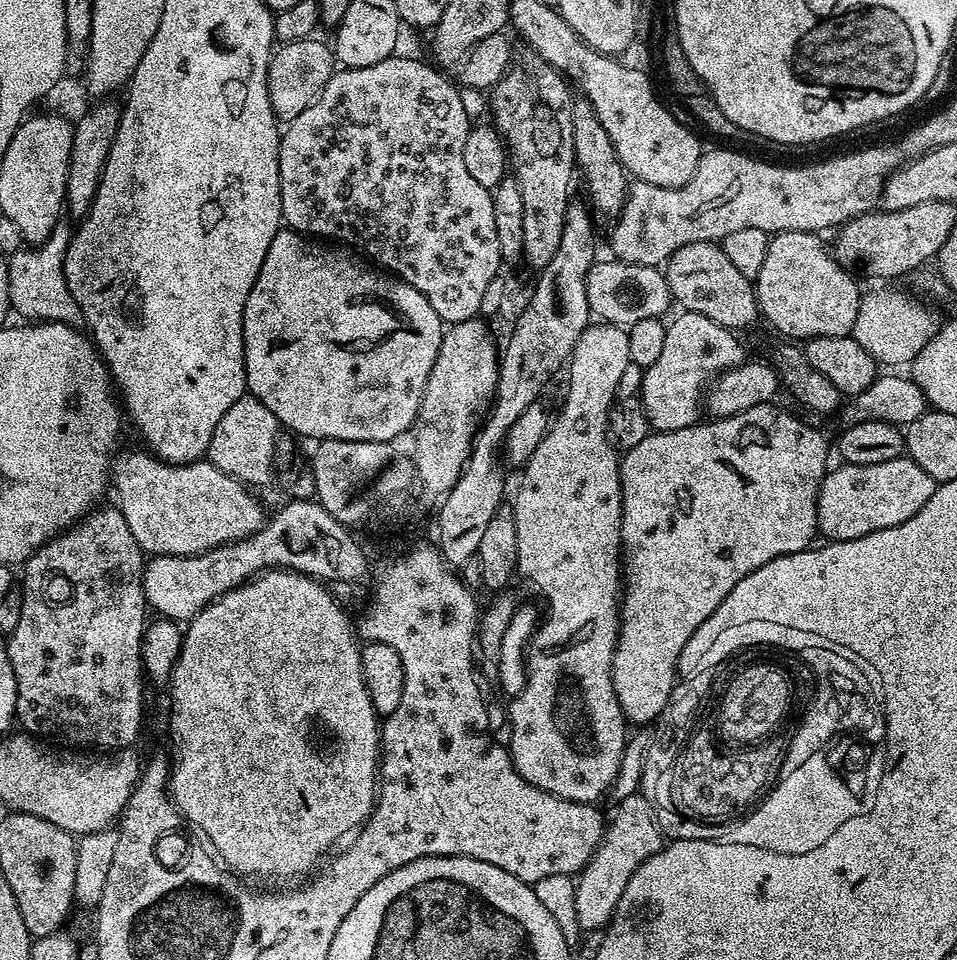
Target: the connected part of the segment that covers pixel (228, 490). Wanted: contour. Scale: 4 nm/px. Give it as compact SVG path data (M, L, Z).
M120 450L113 455L110 461L110 488L111 491L116 491L115 505L145 555L198 555L220 545L244 539L261 529L266 514L263 514L259 502L251 496L252 492L230 474L216 469L204 458L197 460L195 464L166 464L153 458L147 451L144 452Z

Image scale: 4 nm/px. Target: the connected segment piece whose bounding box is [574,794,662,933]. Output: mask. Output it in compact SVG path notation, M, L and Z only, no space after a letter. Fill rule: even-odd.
M637 794L622 798L615 807L612 816L610 812L610 823L604 829L604 837L575 881L574 907L577 922L585 933L595 928L603 929L607 925L616 912L616 903L622 898L622 890L626 890L626 882L630 882L634 870L638 870L638 866L662 846L661 825L654 818L644 796Z

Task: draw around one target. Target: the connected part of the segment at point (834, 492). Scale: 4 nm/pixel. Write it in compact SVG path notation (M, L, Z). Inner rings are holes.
M907 455L896 456L890 462L841 464L841 468L833 467L825 475L816 499L816 526L819 535L828 542L862 538L898 526L914 518L938 487L938 482Z

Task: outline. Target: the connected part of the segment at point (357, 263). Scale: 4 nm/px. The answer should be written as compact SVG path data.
M281 227L278 234L274 234L274 242L270 242L270 250L266 250L266 258L262 262L262 270L258 270L258 278L254 278L254 286L250 290L250 294L246 298L246 306L244 307L244 379L246 388L251 395L256 396L262 405L266 406L274 417L276 417L281 425L292 432L297 432L300 436L309 436L312 442L319 442L326 439L348 439L350 442L378 442L389 443L395 441L395 436L400 436L409 431L416 420L416 411L422 402L422 394L426 382L430 378L430 370L434 366L434 362L438 358L438 346L444 337L445 325L438 318L438 314L434 314L434 306L430 306L430 302L426 302L426 298L422 294L418 294L418 290L414 290L414 286L410 286L402 279L391 274L385 274L383 271L377 270L371 263L365 262L355 251L348 250L344 252L339 247L333 246L328 242L317 242L315 239L309 238L301 233L292 231L291 228Z

